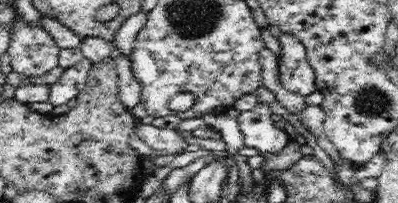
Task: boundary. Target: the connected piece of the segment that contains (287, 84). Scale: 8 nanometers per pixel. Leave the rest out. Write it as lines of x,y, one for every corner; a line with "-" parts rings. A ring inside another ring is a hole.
282,31
276,41
281,48
279,60
279,80
283,87
292,94
310,96
318,91
317,72
310,64
307,48
293,33

